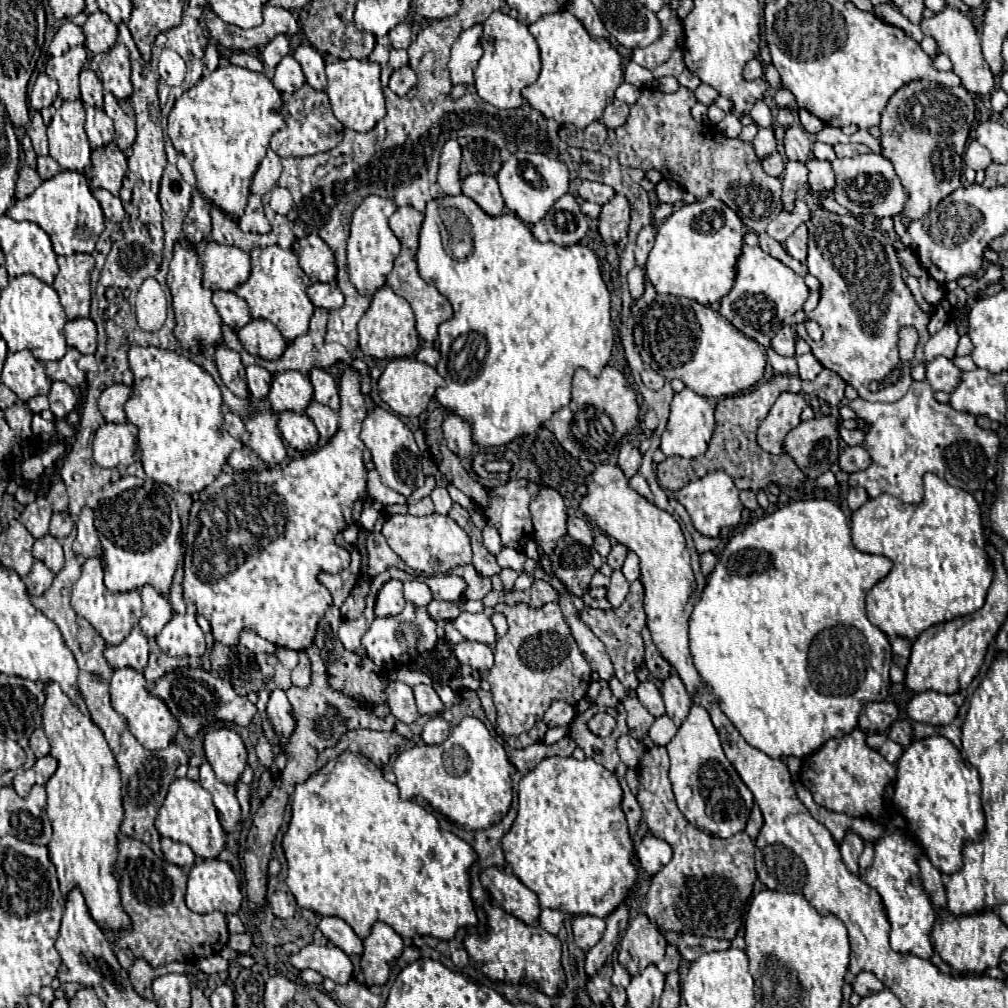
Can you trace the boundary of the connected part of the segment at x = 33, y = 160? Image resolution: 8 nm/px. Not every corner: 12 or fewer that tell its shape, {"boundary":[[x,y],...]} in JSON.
{"boundary":[[29,136],[21,146],[25,152],[25,166],[35,168],[37,154],[31,146]]}

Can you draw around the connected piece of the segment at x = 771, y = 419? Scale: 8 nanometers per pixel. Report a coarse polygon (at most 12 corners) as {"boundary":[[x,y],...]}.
{"boundary":[[781,394],[757,430],[765,452],[780,455],[783,436],[801,424],[805,398]]}

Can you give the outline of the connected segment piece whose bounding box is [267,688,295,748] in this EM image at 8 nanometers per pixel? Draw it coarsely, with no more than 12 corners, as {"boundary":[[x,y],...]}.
{"boundary":[[275,688],[267,704],[267,716],[279,732],[285,748],[295,724],[283,690]]}

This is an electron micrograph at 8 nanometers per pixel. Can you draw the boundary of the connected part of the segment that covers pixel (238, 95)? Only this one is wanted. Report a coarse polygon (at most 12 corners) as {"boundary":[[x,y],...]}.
{"boundary":[[229,64],[175,102],[169,138],[197,188],[233,218],[281,94]]}

